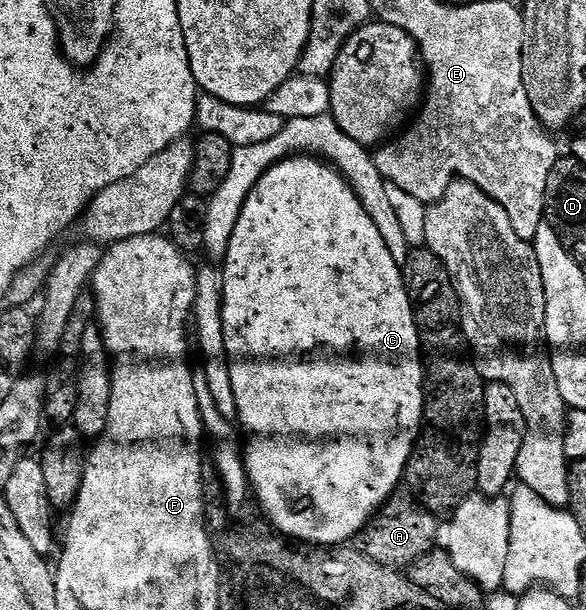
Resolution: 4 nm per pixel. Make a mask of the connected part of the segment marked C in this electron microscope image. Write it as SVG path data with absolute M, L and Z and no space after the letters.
M293 156L281 162L275 162L258 180L258 184L254 184L250 196L246 196L246 200L242 204L242 212L238 216L238 224L234 224L234 236L230 236L228 254L222 259L222 269L224 272L222 332L226 336L226 356L228 357L228 367L230 368L230 384L234 384L236 418L242 427L244 463L246 464L246 472L252 485L255 501L257 503L260 501L260 506L264 509L263 517L272 527L281 531L285 538L297 544L306 540L307 545L310 546L343 547L355 539L356 535L367 526L368 521L375 516L377 510L387 502L388 497L396 493L398 487L404 482L404 469L410 460L410 452L414 448L416 438L420 434L420 428L424 420L424 409L420 406L420 374L424 370L424 363L420 353L420 336L422 331L414 320L410 296L404 283L406 277L405 271L400 271L403 270L401 263L396 262L390 252L390 248L386 248L386 244L378 232L378 227L374 225L374 220L370 220L370 216L366 212L362 200L358 200L358 196L351 184L341 176L335 166L315 156Z

